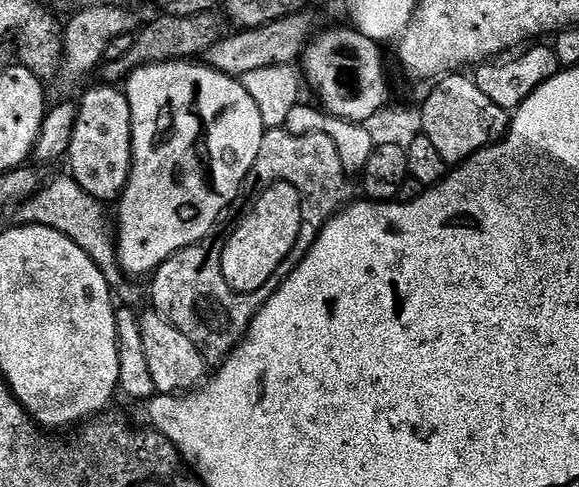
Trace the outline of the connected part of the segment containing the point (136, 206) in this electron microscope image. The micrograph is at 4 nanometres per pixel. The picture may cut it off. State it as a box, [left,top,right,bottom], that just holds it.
[116,60,268,278]

